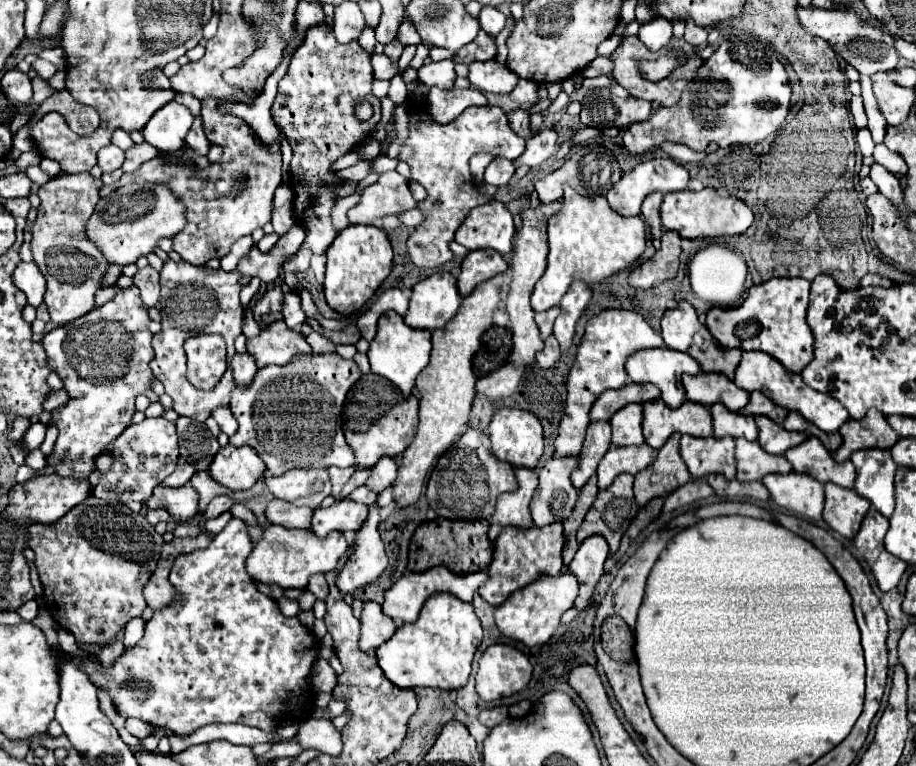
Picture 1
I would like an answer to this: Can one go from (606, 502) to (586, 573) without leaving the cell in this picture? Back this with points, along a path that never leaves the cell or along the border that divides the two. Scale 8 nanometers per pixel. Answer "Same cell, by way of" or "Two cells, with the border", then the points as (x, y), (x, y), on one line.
Two cells, with the border (579, 543), (584, 542), (586, 538), (591, 538), (595, 535), (602, 535), (602, 538), (605, 538), (606, 542), (608, 543), (609, 554)

